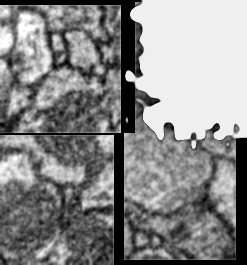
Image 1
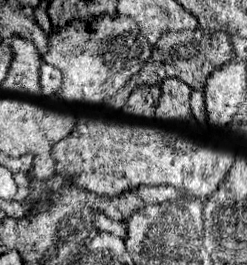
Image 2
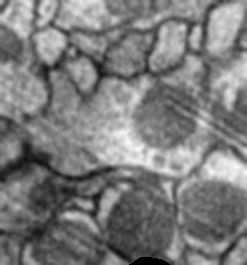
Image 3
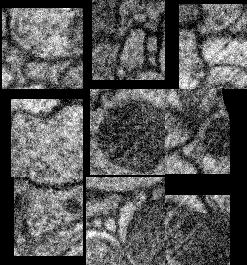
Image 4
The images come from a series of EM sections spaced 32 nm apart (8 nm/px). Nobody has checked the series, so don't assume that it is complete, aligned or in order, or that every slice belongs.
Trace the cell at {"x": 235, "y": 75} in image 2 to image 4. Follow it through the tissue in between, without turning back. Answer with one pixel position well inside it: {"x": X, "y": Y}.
{"x": 185, "y": 71}

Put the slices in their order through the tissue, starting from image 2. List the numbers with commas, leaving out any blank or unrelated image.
2, 3, 1, 4

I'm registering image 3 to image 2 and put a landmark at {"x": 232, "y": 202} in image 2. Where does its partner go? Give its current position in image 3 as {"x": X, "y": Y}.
{"x": 204, "y": 186}

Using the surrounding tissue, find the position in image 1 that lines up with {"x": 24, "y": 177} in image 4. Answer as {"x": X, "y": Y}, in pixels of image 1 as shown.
{"x": 181, "y": 210}

